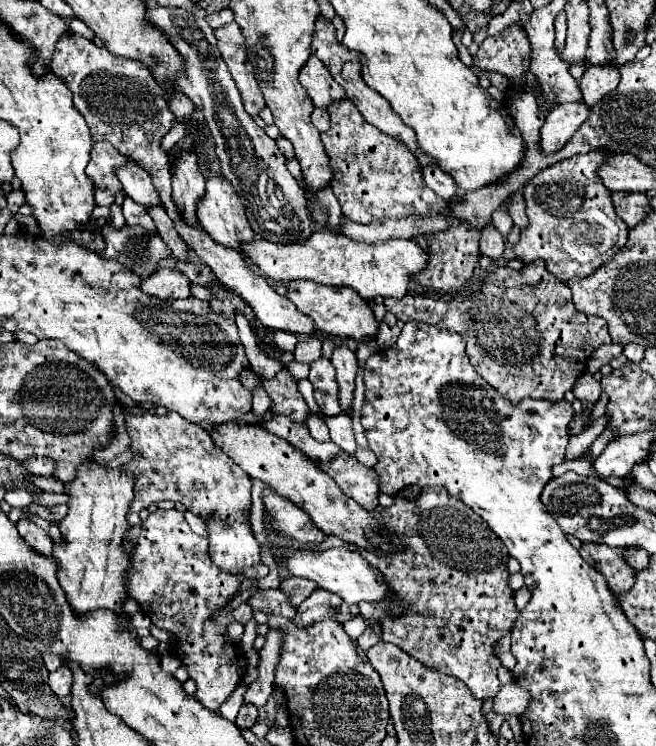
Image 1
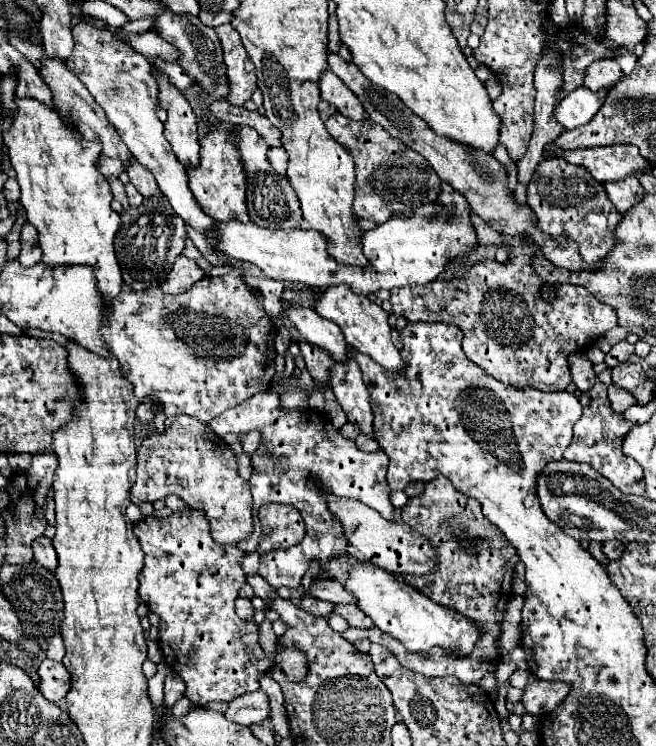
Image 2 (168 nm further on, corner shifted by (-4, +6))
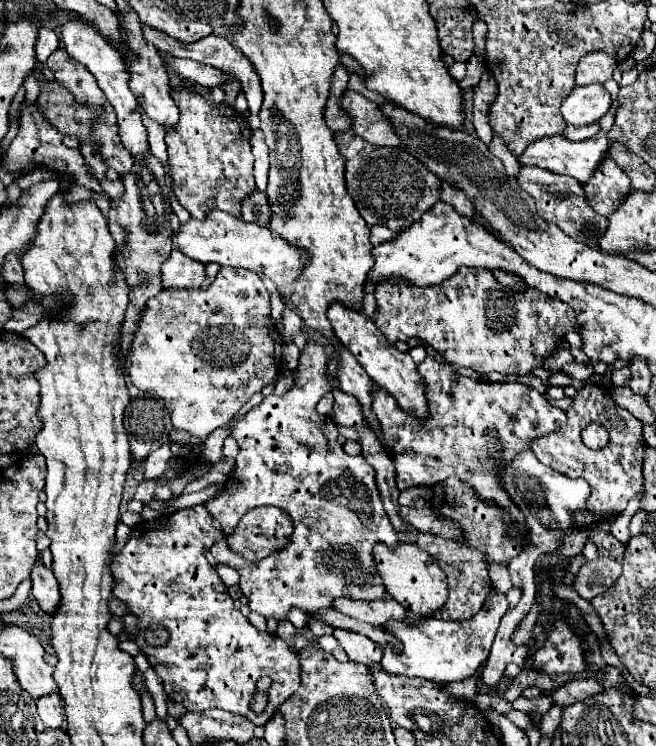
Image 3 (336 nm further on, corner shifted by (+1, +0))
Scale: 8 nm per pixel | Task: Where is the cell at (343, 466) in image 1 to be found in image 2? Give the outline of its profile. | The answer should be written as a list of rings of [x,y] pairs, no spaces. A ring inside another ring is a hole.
[[[268,388],[264,392],[258,392],[250,400],[238,404],[236,408],[230,408],[216,416],[210,422],[210,428],[218,436],[226,436],[228,432],[250,432],[260,430],[262,442],[258,450],[252,454],[252,478],[250,478],[250,490],[254,498],[254,536],[250,540],[242,540],[238,548],[242,550],[256,550],[260,542],[260,522],[258,522],[258,510],[262,504],[278,502],[278,504],[290,504],[296,506],[298,512],[304,518],[306,524],[306,538],[298,542],[292,548],[286,550],[270,550],[266,554],[260,554],[260,570],[258,574],[264,576],[274,588],[288,586],[296,588],[306,574],[312,560],[330,560],[330,556],[338,556],[338,552],[346,552],[346,538],[342,532],[342,526],[330,512],[322,512],[326,508],[326,502],[322,500],[322,494],[318,486],[308,482],[308,478],[322,480],[324,488],[336,496],[348,496],[356,498],[370,508],[378,510],[384,518],[392,520],[394,506],[390,504],[390,488],[386,484],[386,470],[388,470],[388,456],[380,452],[362,452],[352,440],[342,438],[336,428],[322,416],[322,412],[314,410],[292,410],[282,412],[278,392],[274,388]],[[266,454],[272,454],[274,460],[268,460]]]

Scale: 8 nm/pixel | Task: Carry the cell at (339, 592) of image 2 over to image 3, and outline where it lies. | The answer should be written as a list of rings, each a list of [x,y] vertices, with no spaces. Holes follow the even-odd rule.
[[[337,598],[337,602],[333,602],[333,606],[337,610],[341,610],[343,614],[369,622],[373,626],[383,626],[389,620],[403,620],[407,622],[407,612],[405,608],[395,602],[393,598],[387,600],[373,600],[373,602],[353,602],[353,600],[345,600],[345,598]]]

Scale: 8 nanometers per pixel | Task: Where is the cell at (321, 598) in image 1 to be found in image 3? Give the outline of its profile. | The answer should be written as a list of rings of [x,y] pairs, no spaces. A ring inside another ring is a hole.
[[[335,630],[333,636],[339,640],[339,644],[343,646],[351,662],[365,664],[371,668],[383,658],[383,650],[377,650],[377,646],[373,646],[373,642],[369,642],[369,638],[361,634],[349,634],[347,630]]]

